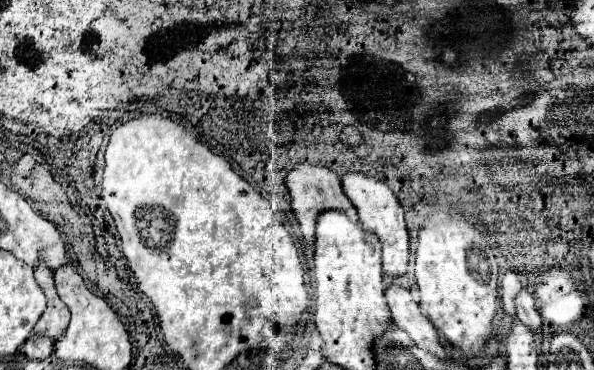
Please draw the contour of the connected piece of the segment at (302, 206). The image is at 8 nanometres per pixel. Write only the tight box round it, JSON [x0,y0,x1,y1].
[286,163,358,247]

